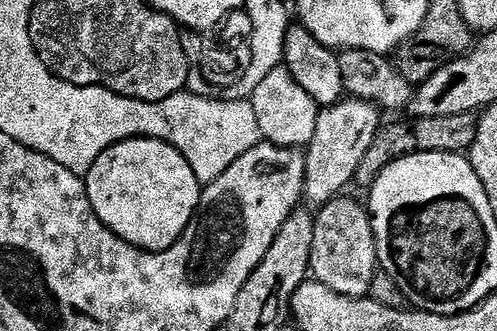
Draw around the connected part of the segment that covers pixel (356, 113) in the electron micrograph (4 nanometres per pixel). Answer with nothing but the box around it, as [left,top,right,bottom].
[304,99,382,207]

